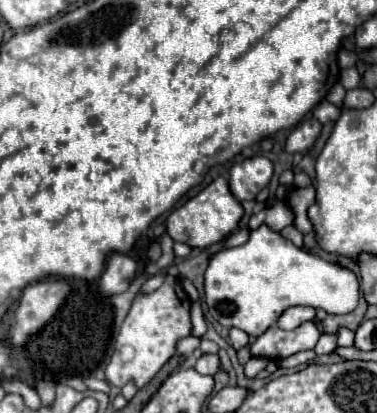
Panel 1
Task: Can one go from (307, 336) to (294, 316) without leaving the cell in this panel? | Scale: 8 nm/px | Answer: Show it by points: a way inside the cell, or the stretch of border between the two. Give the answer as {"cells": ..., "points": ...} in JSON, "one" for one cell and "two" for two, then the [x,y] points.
{"cells":"two","points":[[275,325],[284,330],[293,330],[297,327],[300,327],[301,323],[316,321]]}

